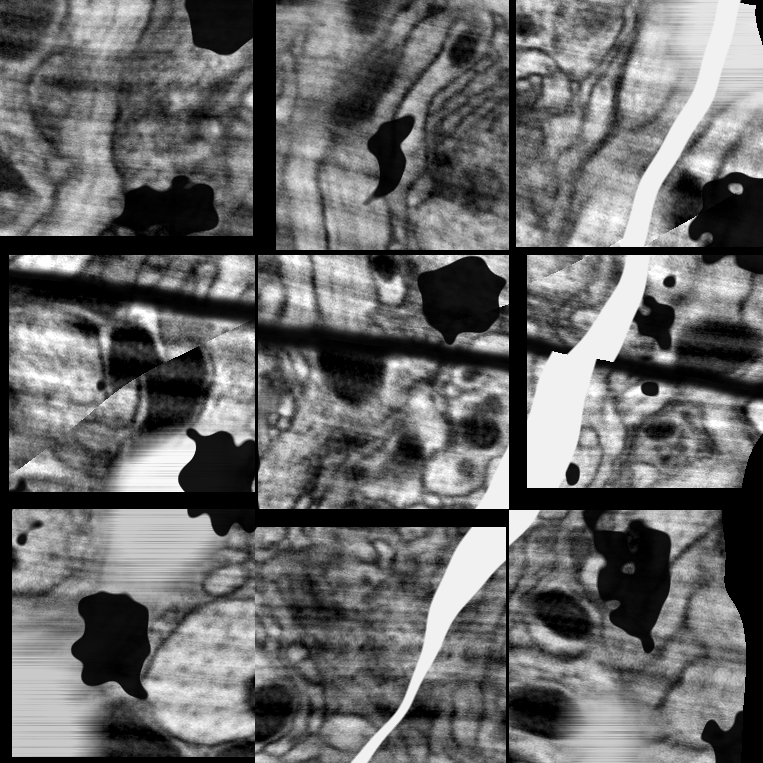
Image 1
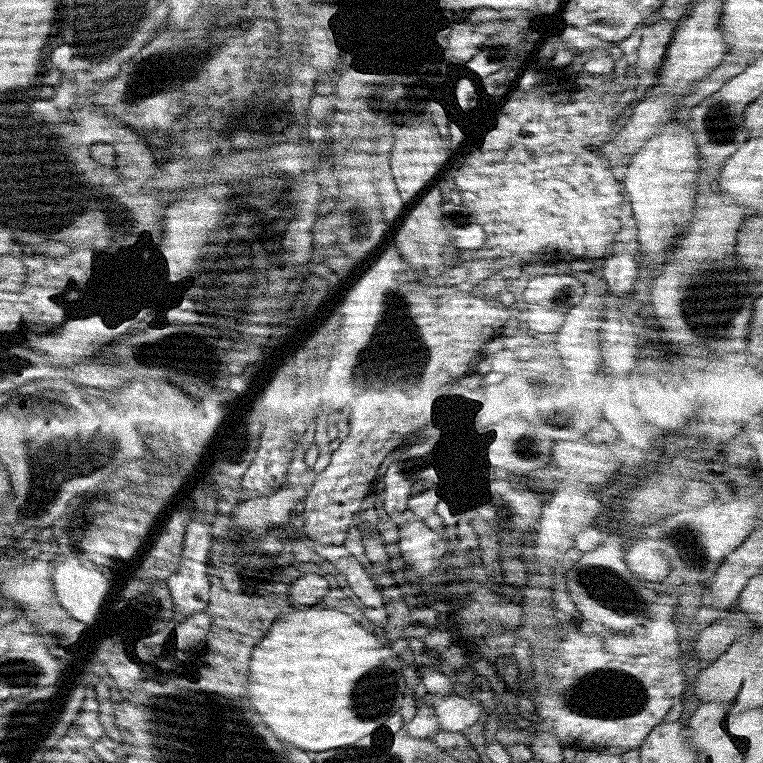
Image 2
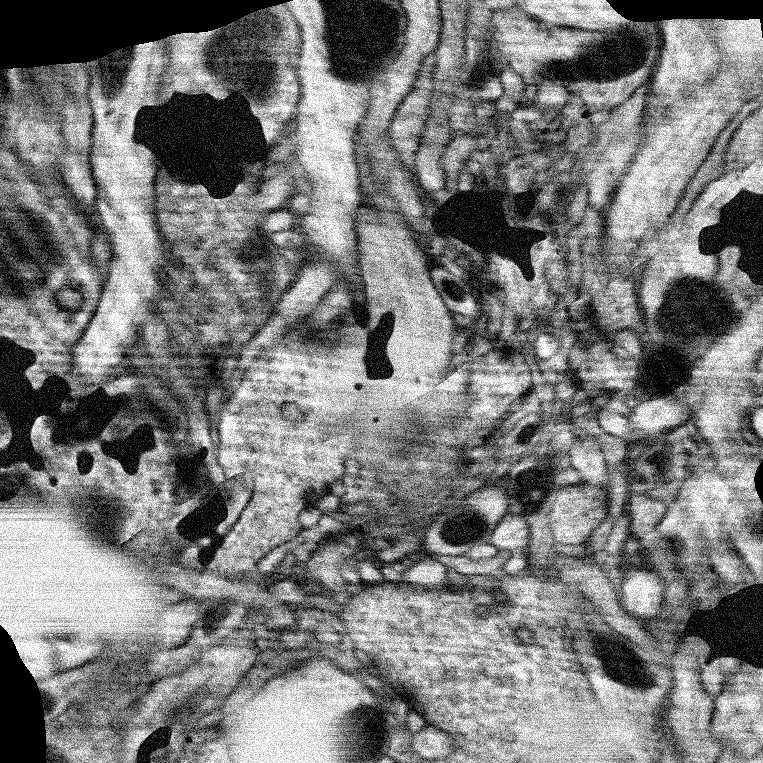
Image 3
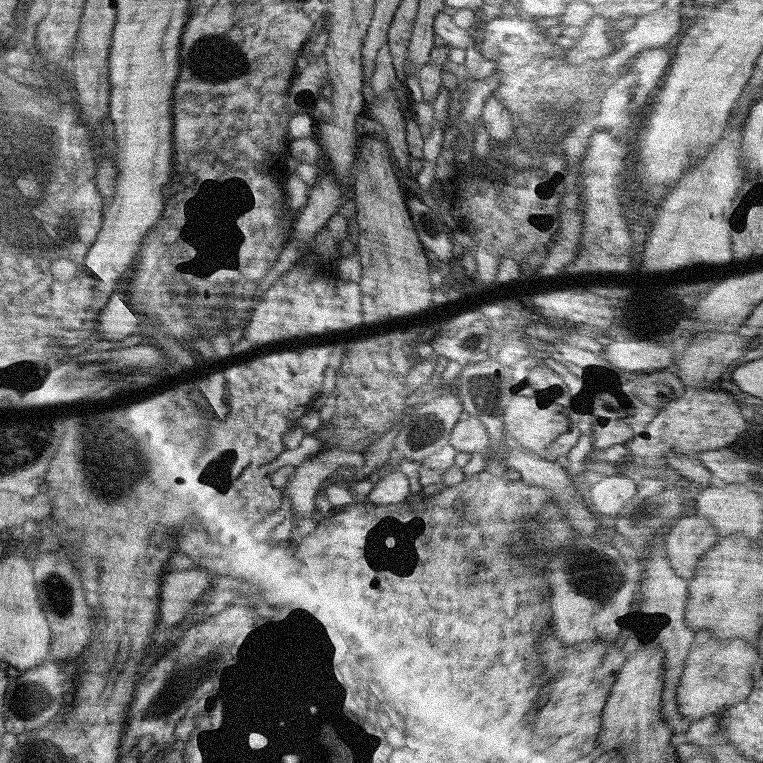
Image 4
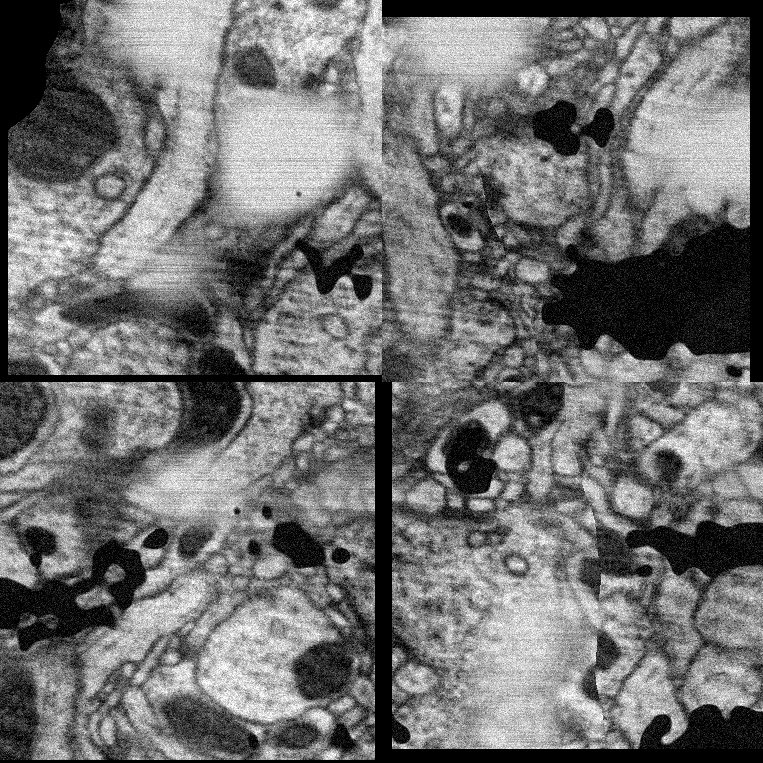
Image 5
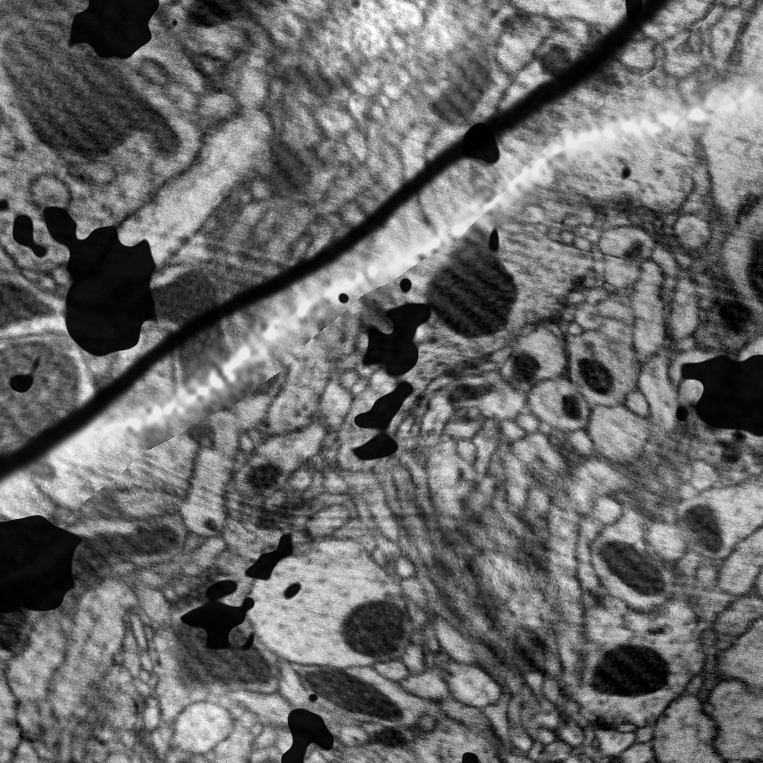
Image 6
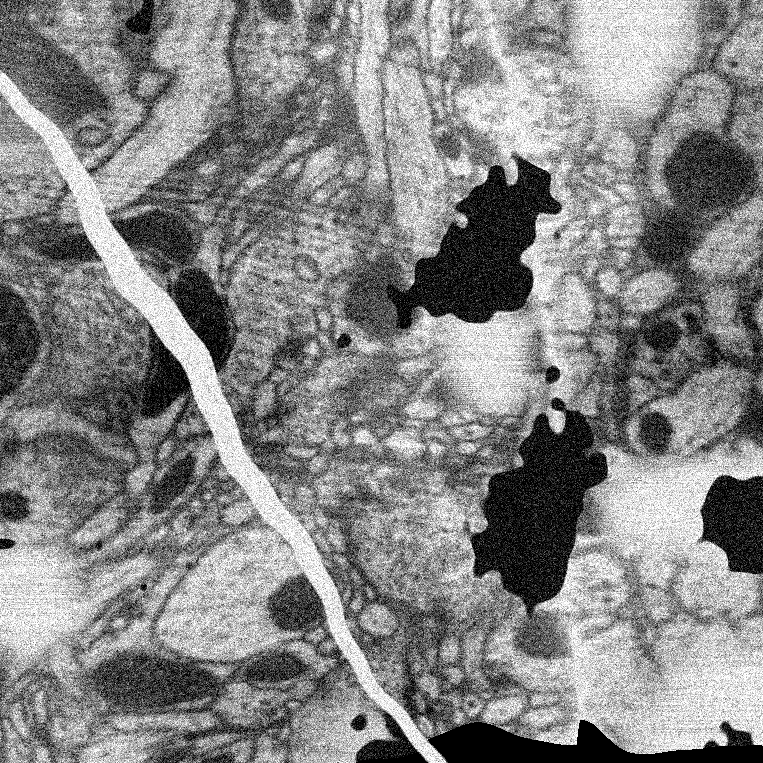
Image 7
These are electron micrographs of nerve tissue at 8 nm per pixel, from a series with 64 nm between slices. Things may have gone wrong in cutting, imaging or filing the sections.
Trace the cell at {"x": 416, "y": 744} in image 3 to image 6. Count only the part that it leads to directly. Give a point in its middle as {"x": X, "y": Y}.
{"x": 475, "y": 686}

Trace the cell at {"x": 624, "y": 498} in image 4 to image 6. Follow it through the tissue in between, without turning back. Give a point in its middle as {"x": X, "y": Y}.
{"x": 664, "y": 540}

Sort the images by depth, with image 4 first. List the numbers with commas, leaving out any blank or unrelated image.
4, 3, 5, 7, 1, 6, 2

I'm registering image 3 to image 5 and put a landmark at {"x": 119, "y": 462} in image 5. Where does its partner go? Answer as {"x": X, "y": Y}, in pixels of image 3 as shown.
{"x": 143, "y": 543}

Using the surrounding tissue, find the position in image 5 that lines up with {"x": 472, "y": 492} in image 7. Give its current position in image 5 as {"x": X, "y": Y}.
{"x": 497, "y": 552}

